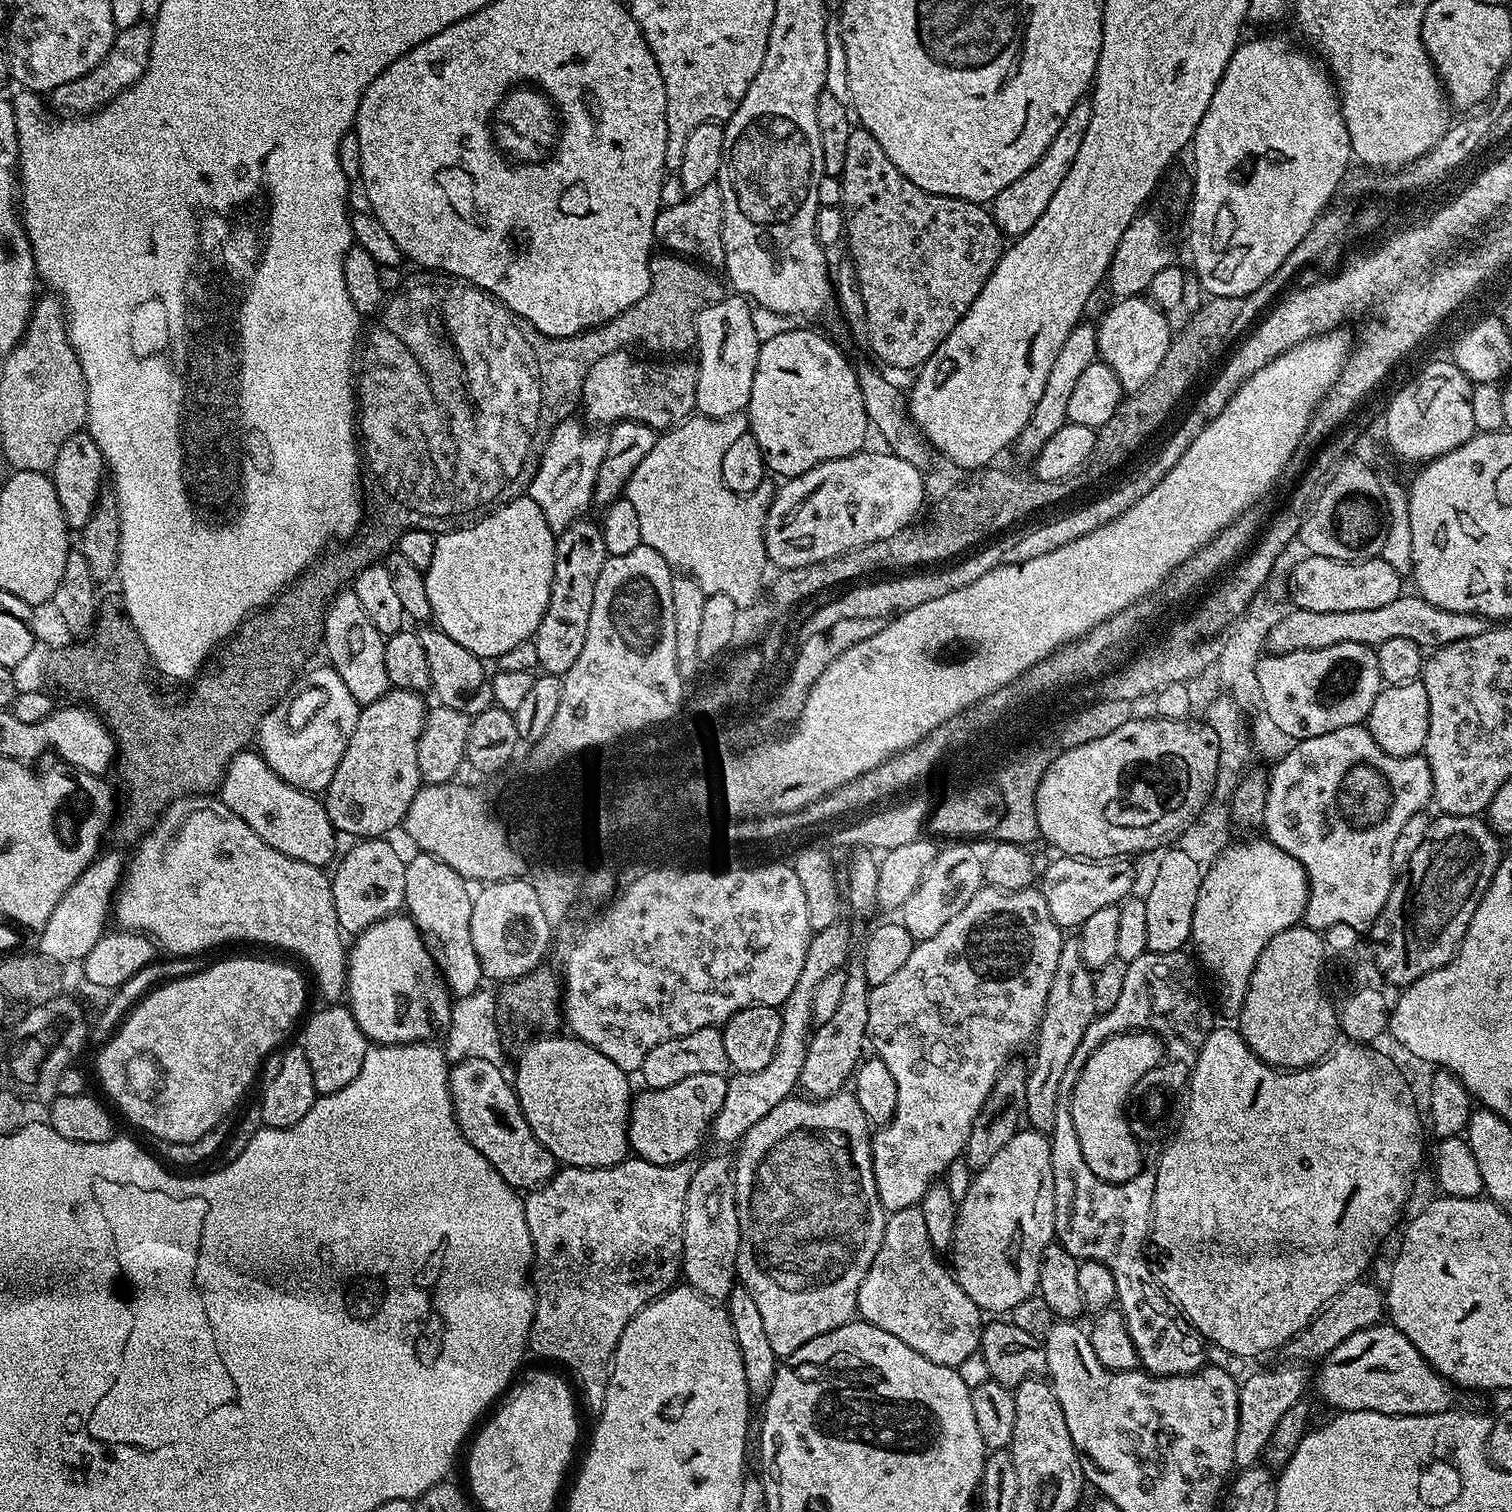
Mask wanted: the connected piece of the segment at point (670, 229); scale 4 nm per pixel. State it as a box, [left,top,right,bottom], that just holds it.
[654,184,724,270]

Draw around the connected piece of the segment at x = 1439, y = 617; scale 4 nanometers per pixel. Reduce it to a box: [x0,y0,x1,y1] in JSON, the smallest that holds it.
[1266,594,1494,653]

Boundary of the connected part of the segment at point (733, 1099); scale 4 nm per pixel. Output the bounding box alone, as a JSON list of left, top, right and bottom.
[711,922,852,1142]

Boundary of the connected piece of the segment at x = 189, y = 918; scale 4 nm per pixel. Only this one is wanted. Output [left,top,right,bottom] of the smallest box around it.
[114,798,348,1005]

